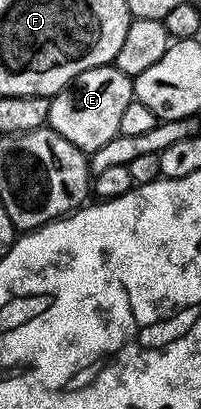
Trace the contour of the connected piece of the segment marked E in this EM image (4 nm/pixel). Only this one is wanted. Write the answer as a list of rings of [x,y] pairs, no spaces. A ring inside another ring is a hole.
[[[104,64],[79,74],[62,92],[50,99],[47,124],[54,132],[67,138],[67,142],[86,154],[92,154],[119,135],[123,110],[127,110],[134,98],[133,80],[113,64]]]

